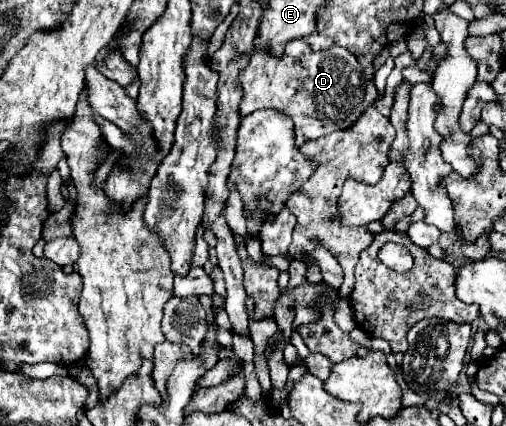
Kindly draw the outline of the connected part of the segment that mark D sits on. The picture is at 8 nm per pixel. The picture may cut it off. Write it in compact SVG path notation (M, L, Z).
M294 39L292 43L288 43L288 47L284 47L282 57L262 49L262 51L254 51L250 57L248 67L244 67L240 71L240 85L242 85L242 103L240 103L240 115L250 115L258 109L280 109L286 115L290 115L294 119L294 127L296 127L296 145L302 147L306 141L310 139L320 139L336 129L344 129L350 127L364 111L370 103L374 103L378 99L378 91L374 87L374 81L366 79L364 67L358 63L358 57L352 55L350 51L344 51L344 55L340 55L336 51L336 59L324 59L320 53L316 53L306 41L302 39Z

